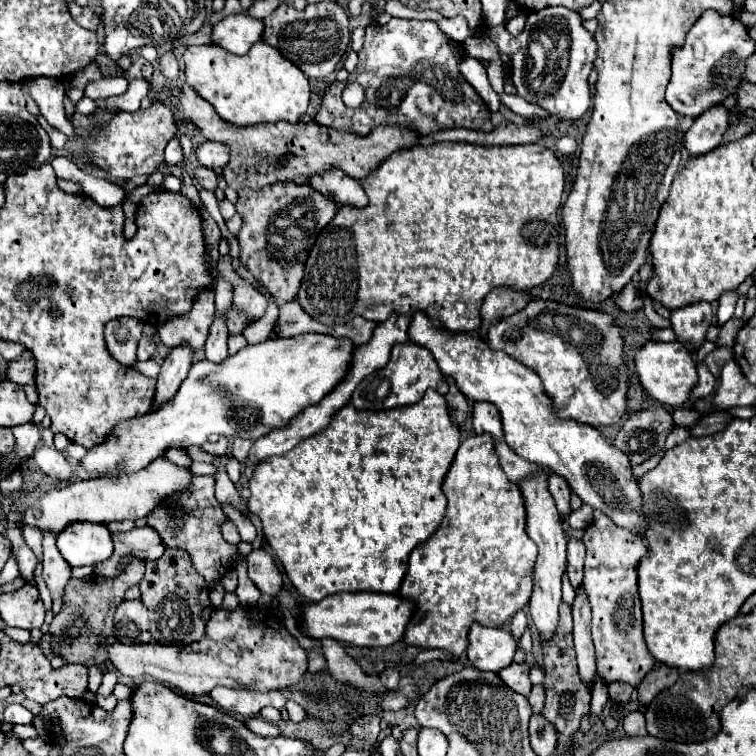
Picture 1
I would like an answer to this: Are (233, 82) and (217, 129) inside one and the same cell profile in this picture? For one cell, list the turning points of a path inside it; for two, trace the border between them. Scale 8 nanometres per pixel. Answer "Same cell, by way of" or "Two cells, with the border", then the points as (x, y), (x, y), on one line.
Two cells, with the border (187, 83), (214, 107), (217, 115), (222, 120), (235, 124), (237, 127), (253, 127), (259, 123), (279, 123), (279, 121), (292, 124), (299, 122)

